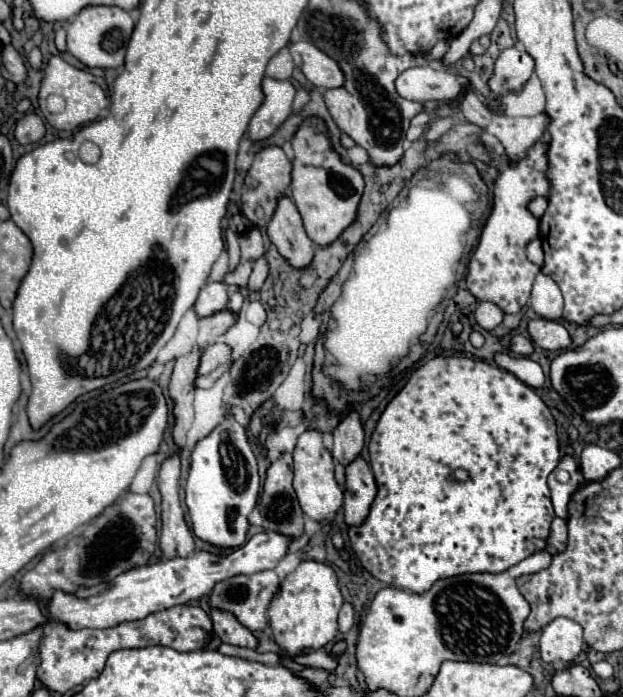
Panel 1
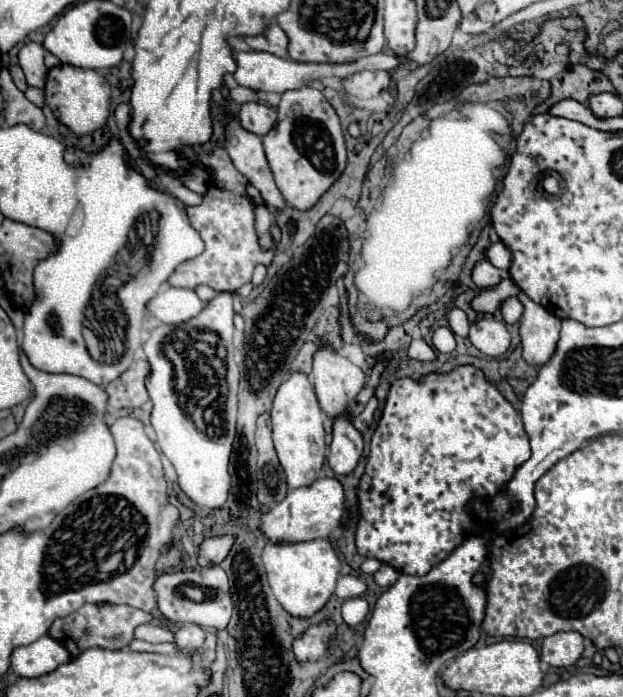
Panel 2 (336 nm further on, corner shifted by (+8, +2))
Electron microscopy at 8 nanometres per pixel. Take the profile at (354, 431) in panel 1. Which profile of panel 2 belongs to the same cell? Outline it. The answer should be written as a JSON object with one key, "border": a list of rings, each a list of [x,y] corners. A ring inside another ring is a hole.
{"border":[[[329,346],[317,350],[311,372],[321,410],[331,418],[347,412],[349,404],[363,390],[367,378],[359,366],[335,354]]]}

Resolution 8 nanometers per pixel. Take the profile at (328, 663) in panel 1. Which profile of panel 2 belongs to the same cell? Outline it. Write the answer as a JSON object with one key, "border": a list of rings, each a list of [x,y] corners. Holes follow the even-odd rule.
{"border":[[[143,624],[135,630],[135,638],[145,640],[145,642],[173,642],[175,636],[167,628],[159,628],[155,624]]]}

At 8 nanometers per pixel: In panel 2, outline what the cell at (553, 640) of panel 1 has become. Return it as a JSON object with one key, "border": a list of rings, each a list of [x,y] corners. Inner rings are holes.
{"border":[[[557,632],[543,639],[540,666],[542,662],[563,668],[577,662],[583,654],[583,636],[579,632]]]}

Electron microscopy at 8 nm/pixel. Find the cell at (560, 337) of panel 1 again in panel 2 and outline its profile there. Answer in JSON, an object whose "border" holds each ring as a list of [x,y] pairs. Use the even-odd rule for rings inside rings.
{"border":[[[507,298],[501,306],[501,314],[505,324],[515,324],[523,314],[523,304],[517,298]]]}

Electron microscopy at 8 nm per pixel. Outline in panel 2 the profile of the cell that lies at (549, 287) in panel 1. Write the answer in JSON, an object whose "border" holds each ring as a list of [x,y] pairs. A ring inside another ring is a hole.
{"border":[[[519,292],[519,300],[525,306],[519,334],[523,342],[523,358],[529,364],[545,364],[559,340],[559,330],[561,330],[561,320],[547,312],[541,304],[535,304],[529,296],[523,296]]]}

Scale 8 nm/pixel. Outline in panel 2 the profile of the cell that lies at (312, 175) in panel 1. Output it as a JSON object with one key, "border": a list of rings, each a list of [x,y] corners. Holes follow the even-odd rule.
{"border":[[[307,86],[281,94],[277,114],[279,118],[275,128],[263,136],[265,154],[277,188],[289,206],[297,210],[313,208],[319,196],[323,196],[323,192],[327,192],[327,188],[339,180],[347,166],[347,148],[339,118],[323,94]]]}

